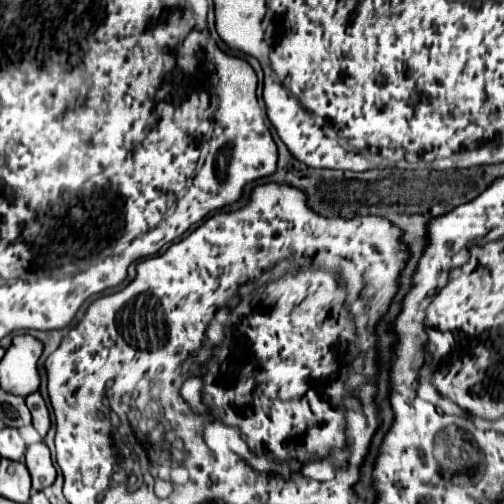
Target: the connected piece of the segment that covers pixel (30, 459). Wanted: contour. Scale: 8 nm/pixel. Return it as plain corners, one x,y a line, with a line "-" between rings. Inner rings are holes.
35,443
27,447
25,465
33,479
33,489
43,491
45,487
53,485
55,481
55,467
51,463
51,453
45,443

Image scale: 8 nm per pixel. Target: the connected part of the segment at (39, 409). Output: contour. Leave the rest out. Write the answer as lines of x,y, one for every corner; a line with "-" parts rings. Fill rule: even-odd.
37,391
37,393
31,393
31,395
27,397
27,407
29,407
31,415
33,415
33,427
37,429
37,433
39,433
41,437
45,437
47,431
49,431
51,421
49,421
47,405
45,405
45,401
43,401
43,397
41,397
39,391

